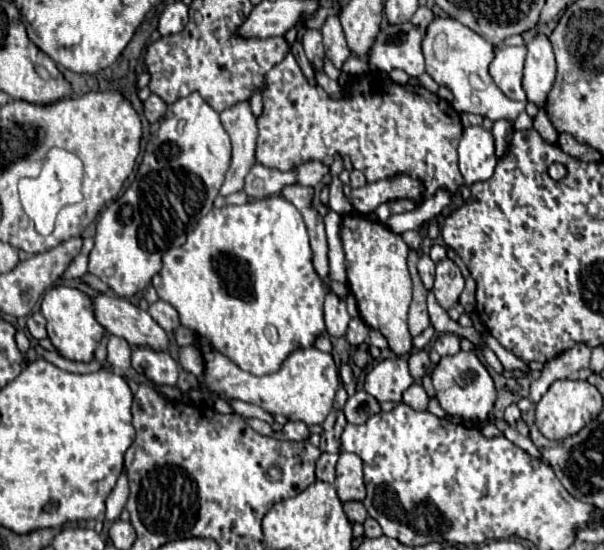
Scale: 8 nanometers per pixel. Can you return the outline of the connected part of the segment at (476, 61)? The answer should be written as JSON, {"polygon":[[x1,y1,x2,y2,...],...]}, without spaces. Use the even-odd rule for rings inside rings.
{"polygon":[[434,18,428,24,426,36,422,40,422,52,426,58,426,72,438,82,438,86,446,86,452,90,456,102,452,104,458,112,472,112,480,114,494,120,516,120,516,116,526,108,524,102,514,102,502,94,502,90,494,84,492,76,488,74,488,66,494,58,494,46,484,40,480,34,474,30,466,28,460,24,456,18],[436,36,444,38,444,44,438,42,436,46],[438,50,444,50,442,54]]}

